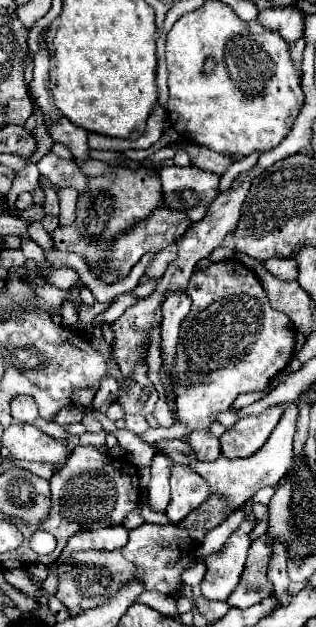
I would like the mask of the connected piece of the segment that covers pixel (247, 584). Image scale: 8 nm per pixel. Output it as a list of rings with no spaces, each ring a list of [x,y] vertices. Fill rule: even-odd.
[[[264,539],[252,541],[252,545],[248,549],[248,559],[246,559],[246,565],[244,565],[242,579],[240,579],[238,587],[234,589],[234,593],[228,597],[230,607],[246,609],[246,607],[262,601],[264,597],[272,595],[272,583],[266,579],[268,563],[270,563],[268,543]],[[244,593],[256,593],[256,595],[244,597]]]

